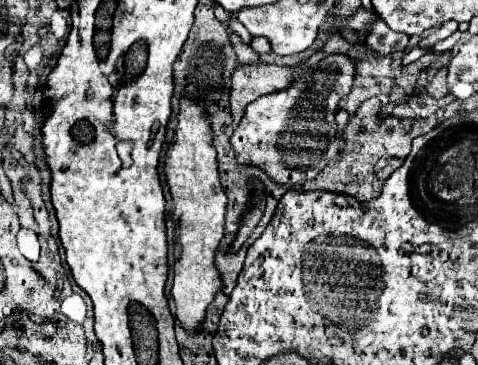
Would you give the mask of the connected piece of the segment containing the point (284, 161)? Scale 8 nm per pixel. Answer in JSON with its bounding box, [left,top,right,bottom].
[231,54,355,184]

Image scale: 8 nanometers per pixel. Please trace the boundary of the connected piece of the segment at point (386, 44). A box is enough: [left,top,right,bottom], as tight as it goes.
[365,18,409,56]

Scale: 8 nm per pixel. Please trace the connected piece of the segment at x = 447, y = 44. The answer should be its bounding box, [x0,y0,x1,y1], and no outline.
[432,30,461,52]

